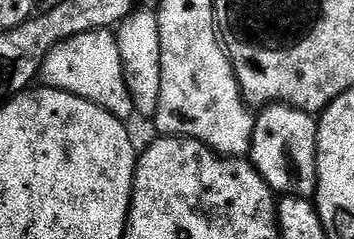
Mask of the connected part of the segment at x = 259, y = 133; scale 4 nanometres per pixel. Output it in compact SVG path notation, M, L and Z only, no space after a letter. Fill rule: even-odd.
M270 105L257 112L255 119L252 145L248 149L247 156L258 171L258 175L262 175L264 182L272 188L273 194L280 197L315 198L318 179L317 118L313 114L289 105Z

